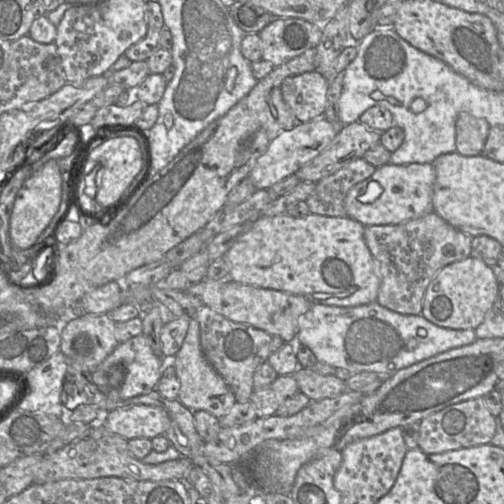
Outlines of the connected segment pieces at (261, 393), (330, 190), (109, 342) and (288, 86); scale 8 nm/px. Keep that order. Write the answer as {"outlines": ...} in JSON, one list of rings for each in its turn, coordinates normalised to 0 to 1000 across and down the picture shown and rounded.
{"outlines":[[[[563,744],[516,772],[504,772],[494,798],[506,810],[512,829],[546,823],[560,800],[593,778],[591,762],[581,744]]],[[[710,313],[627,363],[607,403],[617,423],[657,431],[688,429],[683,399],[692,377],[732,353],[746,337],[720,313]]],[[[169,623],[155,631],[133,633],[121,647],[119,696],[183,740],[232,688],[226,653],[228,639],[216,623]]],[[[629,139],[569,153],[558,169],[565,204],[593,242],[641,232],[649,208],[651,161]]]]}

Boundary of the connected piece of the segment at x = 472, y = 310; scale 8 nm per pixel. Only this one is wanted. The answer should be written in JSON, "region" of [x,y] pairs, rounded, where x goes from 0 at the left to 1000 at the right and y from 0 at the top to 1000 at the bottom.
{"region":[[[931,508],[883,528],[863,546],[843,579],[837,625],[875,649],[942,655],[974,615],[992,567],[972,528]]]}

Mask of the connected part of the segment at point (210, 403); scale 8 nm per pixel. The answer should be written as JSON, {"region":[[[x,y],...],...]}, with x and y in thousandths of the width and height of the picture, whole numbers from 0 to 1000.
{"region":[[[385,629],[377,635],[375,651],[357,694],[331,720],[347,728],[359,762],[353,794],[379,815],[405,813],[435,831],[448,823],[470,798],[460,774],[405,706],[397,683],[397,645]]]}

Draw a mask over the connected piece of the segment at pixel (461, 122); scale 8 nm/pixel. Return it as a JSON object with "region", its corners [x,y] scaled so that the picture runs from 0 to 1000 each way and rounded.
{"region":[[[927,222],[909,226],[903,246],[905,302],[921,310],[956,306],[972,248]]]}

